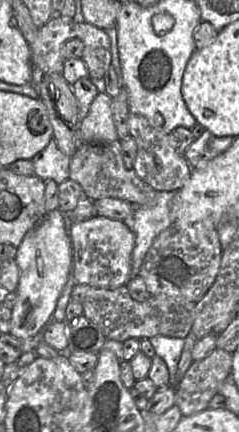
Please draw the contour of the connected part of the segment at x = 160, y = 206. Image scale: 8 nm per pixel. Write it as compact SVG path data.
M158 191L157 201L151 206L135 206L134 213L123 220L135 234L131 267L133 276L139 275L147 251L157 236L172 223L171 202L176 191Z

